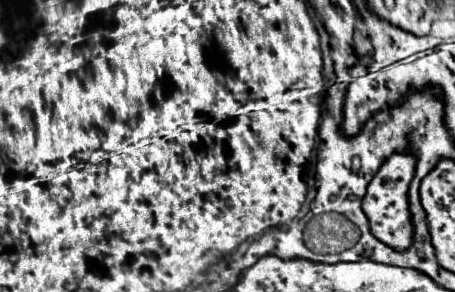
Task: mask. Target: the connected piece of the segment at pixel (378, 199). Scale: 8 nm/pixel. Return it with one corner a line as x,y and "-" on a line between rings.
396,153
392,155
376,173
376,177
372,179
372,183
368,185
368,191
362,199
362,211
370,221
370,231
372,235
386,243
388,247
394,247
396,251
406,251
406,247
410,247
412,239
412,219
410,219
410,209
408,209
408,185
414,177
414,167
416,167
416,159
412,155
402,155

